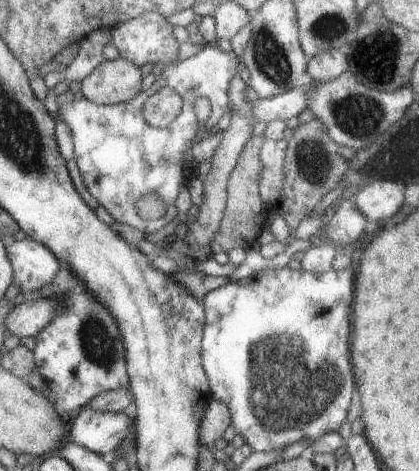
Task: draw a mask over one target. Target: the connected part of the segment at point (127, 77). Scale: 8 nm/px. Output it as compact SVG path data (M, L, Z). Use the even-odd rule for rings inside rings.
M119 56L103 61L83 82L83 97L102 105L133 100L143 90L143 72L134 62Z

